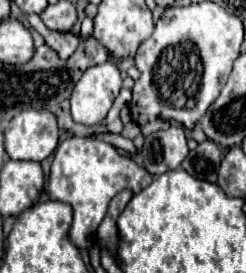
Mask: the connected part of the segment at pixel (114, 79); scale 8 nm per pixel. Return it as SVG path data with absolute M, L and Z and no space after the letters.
M112 60L88 68L70 96L74 122L80 122L84 126L100 124L106 118L114 98L118 96L120 86L122 78Z

